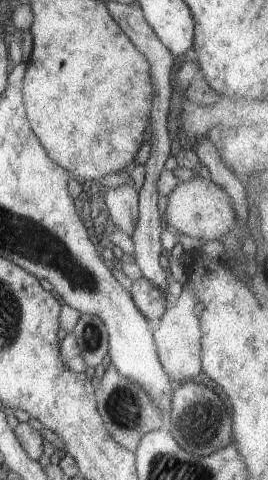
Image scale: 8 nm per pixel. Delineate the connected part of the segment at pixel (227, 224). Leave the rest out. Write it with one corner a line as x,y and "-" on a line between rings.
195,177
192,181
182,182
175,186
167,195
167,207
162,215
163,225
169,230
189,237
197,237
202,242
218,241
225,233
234,233
236,230
235,216
231,201
225,191
205,178

